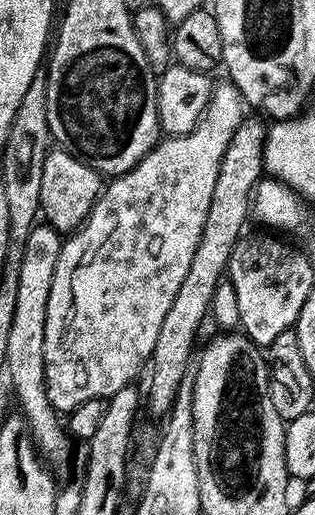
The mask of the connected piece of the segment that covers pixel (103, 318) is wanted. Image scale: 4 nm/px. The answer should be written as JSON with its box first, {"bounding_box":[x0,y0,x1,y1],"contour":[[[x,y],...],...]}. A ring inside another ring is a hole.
{"bounding_box":[44,84,246,415],"contour":[[[217,84],[196,128],[181,137],[165,136],[132,170],[113,176],[109,180],[112,182],[109,185],[107,182],[103,186],[100,196],[96,198],[96,206],[88,212],[84,224],[61,244],[58,263],[54,267],[54,283],[50,283],[50,299],[46,305],[46,339],[44,340],[44,382],[50,403],[57,414],[67,415],[90,399],[113,397],[120,388],[133,384],[136,381],[136,372],[143,365],[145,368],[146,362],[154,351],[154,343],[158,343],[158,331],[162,331],[162,319],[166,319],[166,311],[170,311],[170,303],[174,303],[174,295],[178,295],[178,287],[182,287],[186,279],[186,271],[190,271],[190,259],[194,259],[198,251],[198,243],[202,239],[202,227],[206,223],[206,215],[210,211],[210,199],[214,195],[214,183],[218,179],[218,167],[222,163],[222,155],[226,155],[228,144],[234,139],[234,131],[238,131],[238,127],[246,119],[244,109],[246,110],[245,102],[235,85]]]}

